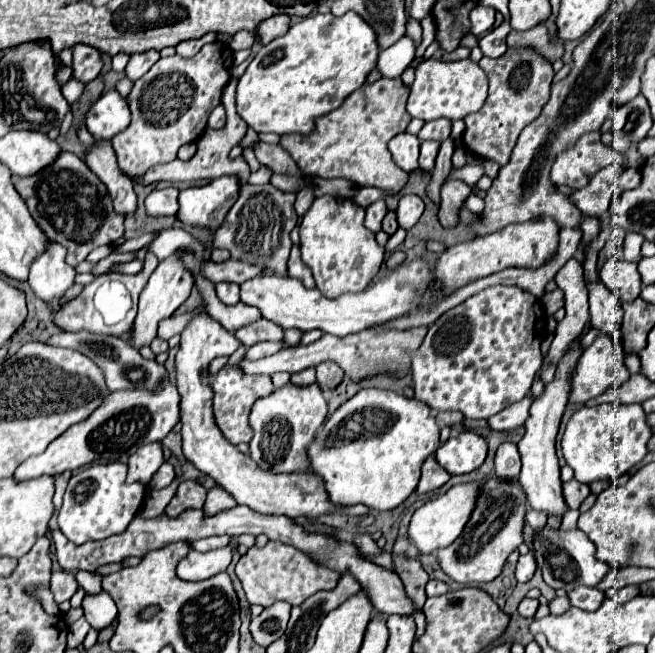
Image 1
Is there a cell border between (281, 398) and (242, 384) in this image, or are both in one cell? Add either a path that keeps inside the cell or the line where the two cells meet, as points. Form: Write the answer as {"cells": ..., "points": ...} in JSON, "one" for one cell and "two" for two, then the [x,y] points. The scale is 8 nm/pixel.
{"cells":"two","points":[[249,443],[253,435],[249,424],[249,414],[252,405],[256,402],[256,399],[269,395],[272,391],[275,391],[275,388]]}

